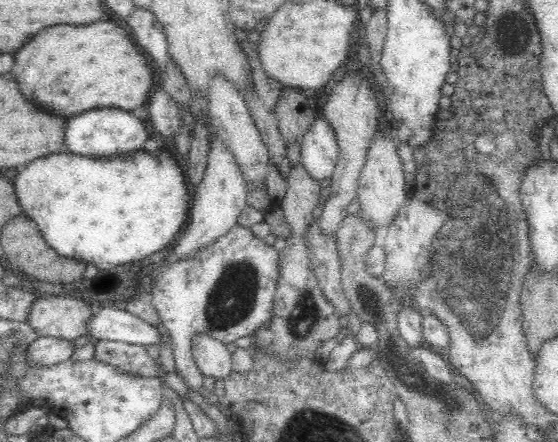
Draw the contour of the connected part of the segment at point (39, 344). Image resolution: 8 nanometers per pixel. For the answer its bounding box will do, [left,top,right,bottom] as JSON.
[25,335,74,365]

